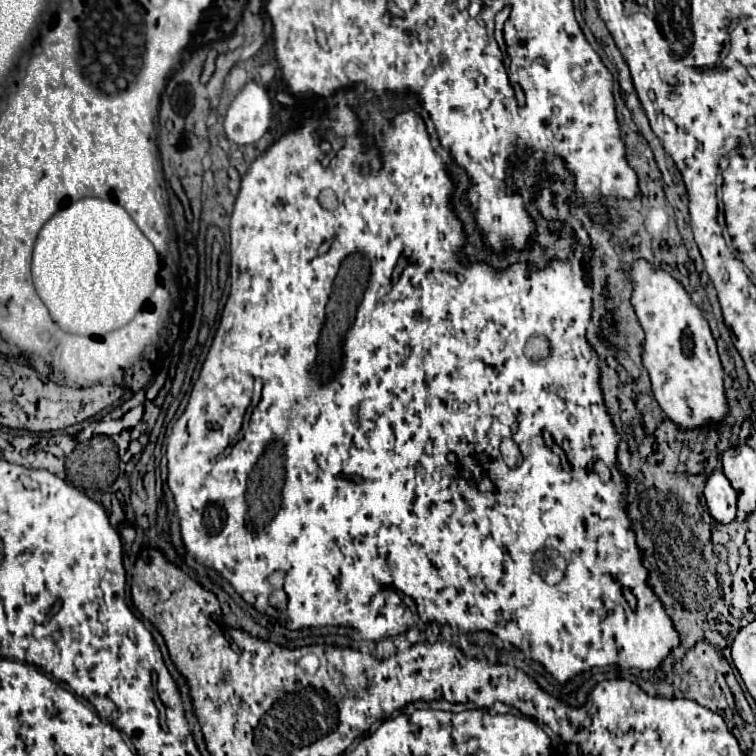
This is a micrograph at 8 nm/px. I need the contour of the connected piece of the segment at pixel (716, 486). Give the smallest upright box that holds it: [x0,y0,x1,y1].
[704,472,736,524]

